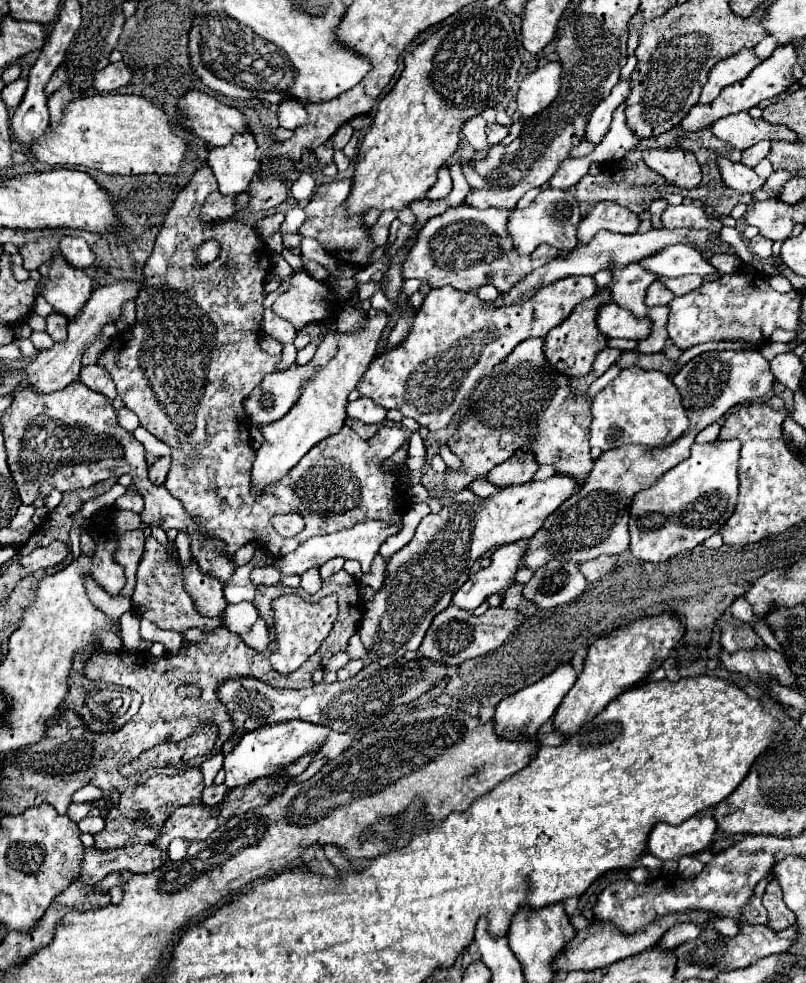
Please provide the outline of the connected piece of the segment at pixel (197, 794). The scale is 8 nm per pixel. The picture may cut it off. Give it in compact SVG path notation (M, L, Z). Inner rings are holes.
M189 768L181 770L175 776L151 776L143 784L137 784L135 788L127 788L123 794L123 802L113 806L107 824L101 832L97 832L95 838L95 848L99 850L109 850L109 848L125 848L133 844L153 844L157 834L161 832L163 822L173 814L175 808L183 804L201 804L201 790L205 784L201 782L201 770L199 768Z

